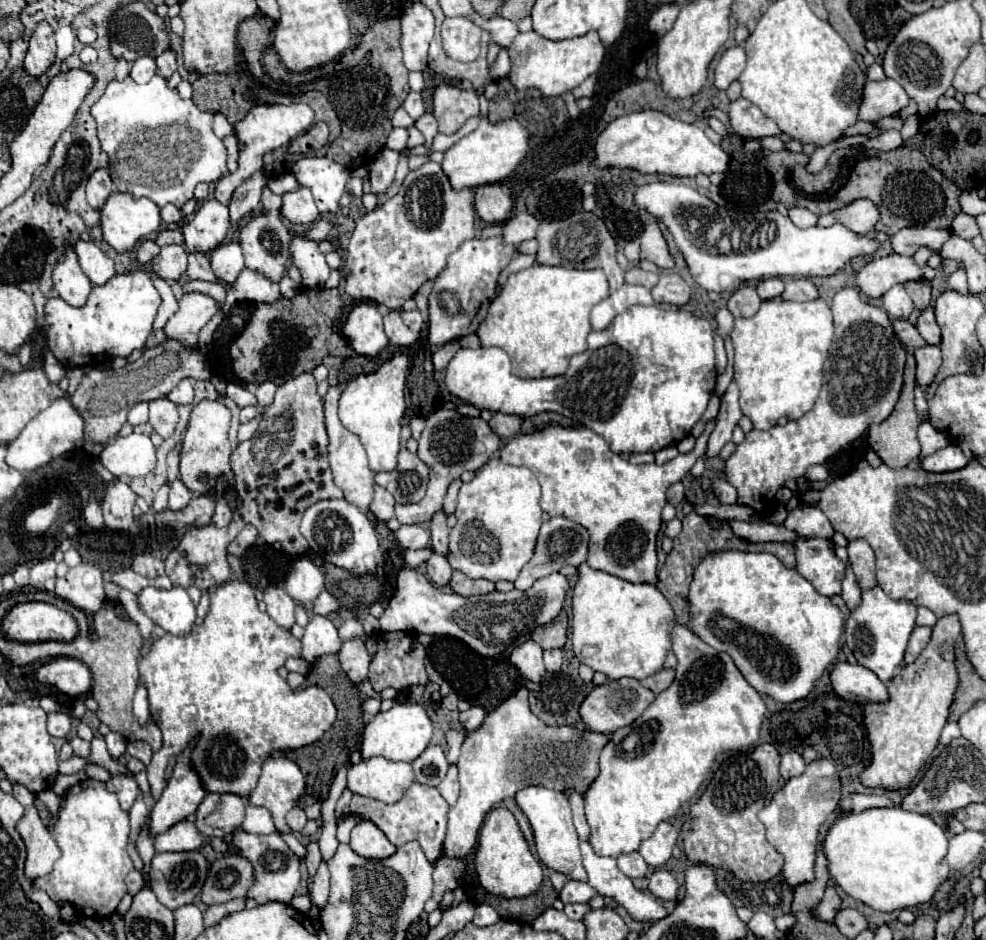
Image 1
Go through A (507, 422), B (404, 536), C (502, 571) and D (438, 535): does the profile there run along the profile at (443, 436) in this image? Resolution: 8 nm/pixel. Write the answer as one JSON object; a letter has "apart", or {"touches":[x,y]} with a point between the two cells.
{"A":{"touches":[495,432]},"B":{"touches":[413,524]},"C":{"touches":[486,462]},"D":{"touches":[433,516]}}

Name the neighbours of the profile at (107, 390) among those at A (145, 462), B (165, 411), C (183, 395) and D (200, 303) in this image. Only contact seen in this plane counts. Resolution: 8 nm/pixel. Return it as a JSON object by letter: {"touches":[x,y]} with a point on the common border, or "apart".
{"A":{"touches":[111,437]},"B":{"touches":[157,398]},"C":{"touches":[178,382]},"D":{"touches":[181,342]}}

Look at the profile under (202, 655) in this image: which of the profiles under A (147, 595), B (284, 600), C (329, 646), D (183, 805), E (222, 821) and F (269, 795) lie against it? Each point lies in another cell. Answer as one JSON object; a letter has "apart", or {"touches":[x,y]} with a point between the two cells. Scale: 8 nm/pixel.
{"A":{"touches":[183,635]},"B":{"touches":[275,621]},"C":{"touches":[302,647]},"D":{"touches":[171,774]},"E":{"touches":[229,792]},"F":{"touches":[260,771]}}

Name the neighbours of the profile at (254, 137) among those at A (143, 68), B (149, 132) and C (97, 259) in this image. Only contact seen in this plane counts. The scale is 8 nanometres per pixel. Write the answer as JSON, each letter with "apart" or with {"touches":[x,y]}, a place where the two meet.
{"A":"apart","B":{"touches":[222,176]},"C":"apart"}

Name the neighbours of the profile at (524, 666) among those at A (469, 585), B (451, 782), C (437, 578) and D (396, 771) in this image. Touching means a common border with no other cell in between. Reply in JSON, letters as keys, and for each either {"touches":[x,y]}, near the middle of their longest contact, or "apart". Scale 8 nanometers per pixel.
{"A":"apart","B":"apart","C":"apart","D":"apart"}

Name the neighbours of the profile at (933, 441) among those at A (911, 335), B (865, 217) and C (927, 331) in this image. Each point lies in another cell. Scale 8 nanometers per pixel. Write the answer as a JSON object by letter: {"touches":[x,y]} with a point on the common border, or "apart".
{"A":"apart","B":"apart","C":"apart"}

